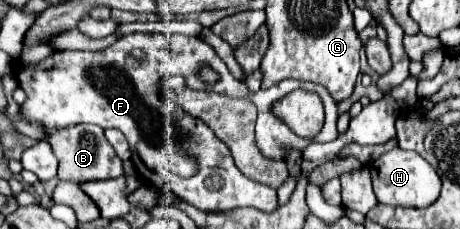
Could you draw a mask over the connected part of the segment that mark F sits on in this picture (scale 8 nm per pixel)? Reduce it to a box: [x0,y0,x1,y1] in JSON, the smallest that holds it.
[16,34,338,212]

